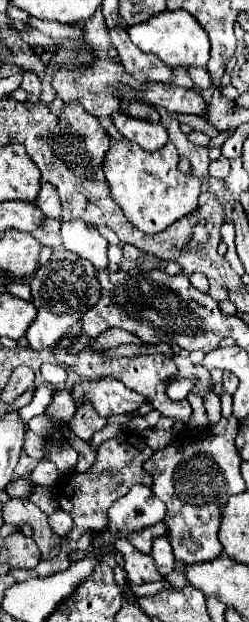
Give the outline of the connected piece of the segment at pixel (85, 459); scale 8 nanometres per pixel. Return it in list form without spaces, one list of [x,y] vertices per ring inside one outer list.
[[[70,431],[70,445],[78,451],[78,467],[76,467],[76,471],[88,471],[90,467],[92,467],[92,463],[94,463],[94,451],[90,449],[90,443],[88,441],[82,441],[82,439],[78,439],[72,431]]]

